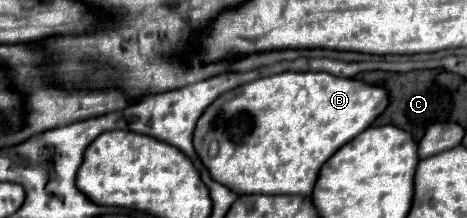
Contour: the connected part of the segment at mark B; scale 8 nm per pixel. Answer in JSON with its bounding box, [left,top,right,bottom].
[193,72,389,196]

